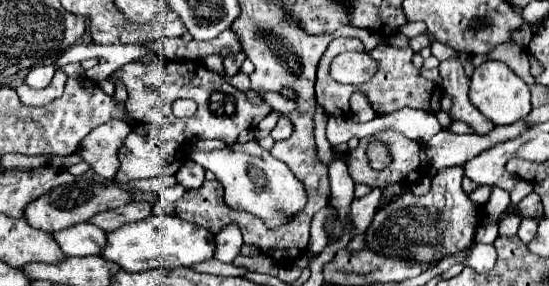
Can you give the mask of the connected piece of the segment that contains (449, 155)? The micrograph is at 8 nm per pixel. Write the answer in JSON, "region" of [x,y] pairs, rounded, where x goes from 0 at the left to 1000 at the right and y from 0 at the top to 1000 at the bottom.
{"region":[[[956,423],[902,444],[887,472],[829,472],[803,451],[796,472],[789,472],[789,486],[774,514],[792,584],[825,584],[851,570],[851,556],[862,556],[865,542],[872,542],[887,514],[898,514],[902,500],[938,486],[945,465],[960,451],[967,451],[967,437]]]}

